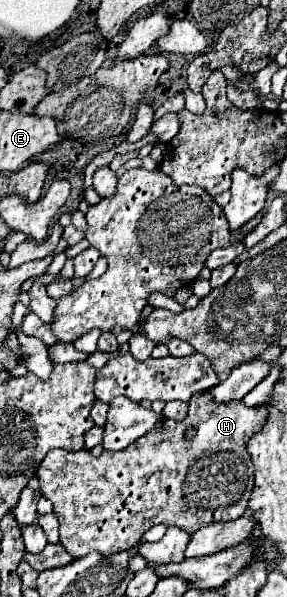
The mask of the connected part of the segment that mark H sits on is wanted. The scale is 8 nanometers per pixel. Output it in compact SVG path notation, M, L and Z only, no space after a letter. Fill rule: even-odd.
M197 392L197 396L189 400L189 412L183 422L161 420L157 428L141 436L137 444L129 444L129 448L117 452L103 450L99 458L85 448L79 452L49 452L37 468L37 478L41 494L53 502L53 512L59 518L63 548L73 558L81 558L93 550L99 550L103 556L111 556L137 546L141 536L157 524L177 526L187 534L193 534L205 524L235 520L247 510L247 502L253 492L253 462L247 452L247 442L255 432L261 432L267 422L267 414L267 406L247 408L243 402L213 404L213 400L209 400L209 392ZM189 426L197 430L191 442L185 440L185 430Z

